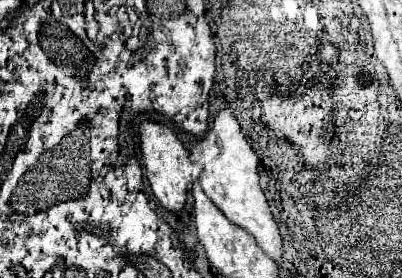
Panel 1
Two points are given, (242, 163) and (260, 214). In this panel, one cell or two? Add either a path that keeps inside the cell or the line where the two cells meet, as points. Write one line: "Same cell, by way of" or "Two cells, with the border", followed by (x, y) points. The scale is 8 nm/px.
Same cell, by way of (248, 189)

